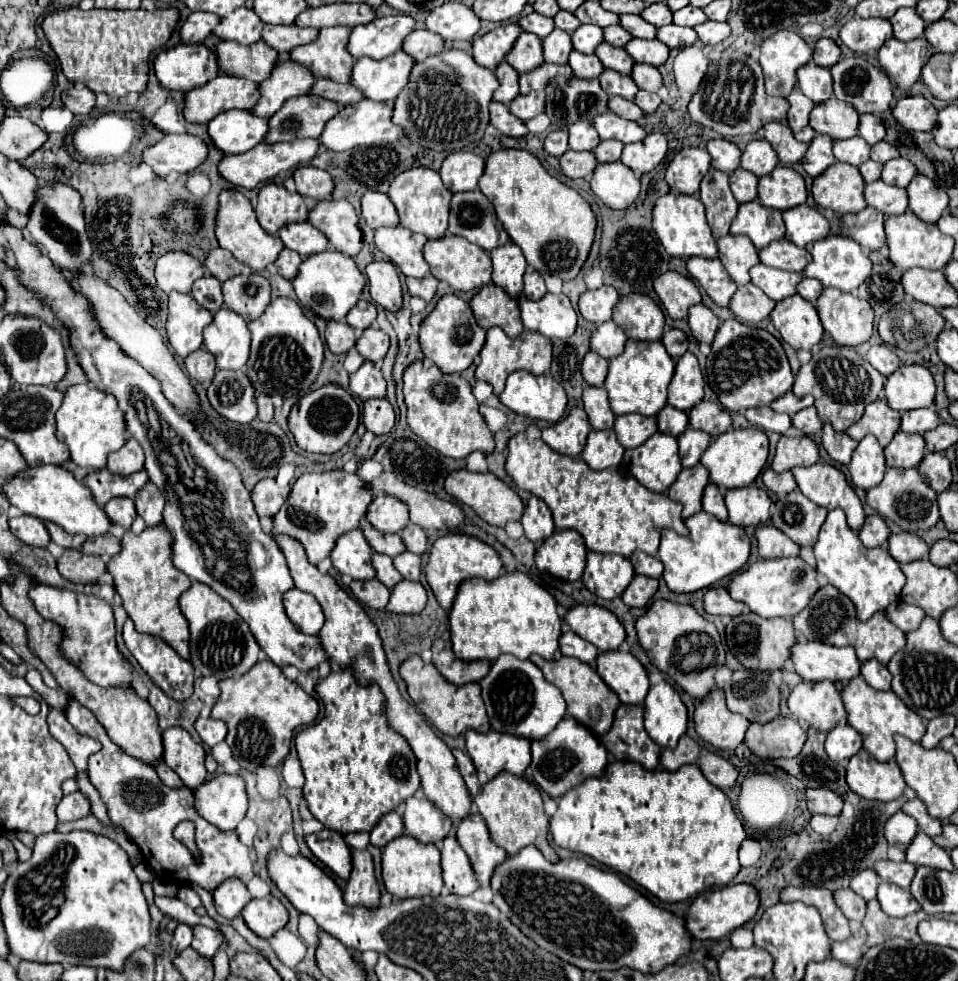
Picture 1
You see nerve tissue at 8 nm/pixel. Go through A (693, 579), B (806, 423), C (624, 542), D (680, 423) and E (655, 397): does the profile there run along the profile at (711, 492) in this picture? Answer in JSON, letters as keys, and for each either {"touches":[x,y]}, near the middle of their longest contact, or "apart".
{"A":{"touches":[714,516]},"B":"apart","C":"apart","D":"apart","E":"apart"}

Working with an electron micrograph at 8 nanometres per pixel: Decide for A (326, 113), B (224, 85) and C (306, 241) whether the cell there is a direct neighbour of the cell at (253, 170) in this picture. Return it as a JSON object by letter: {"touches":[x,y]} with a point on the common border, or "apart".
{"A":{"touches":[289,141]},"B":"apart","C":"apart"}

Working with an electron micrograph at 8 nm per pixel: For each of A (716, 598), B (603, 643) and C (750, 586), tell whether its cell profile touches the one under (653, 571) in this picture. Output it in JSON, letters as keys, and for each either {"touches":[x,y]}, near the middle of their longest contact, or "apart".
{"A":"apart","B":"apart","C":"apart"}

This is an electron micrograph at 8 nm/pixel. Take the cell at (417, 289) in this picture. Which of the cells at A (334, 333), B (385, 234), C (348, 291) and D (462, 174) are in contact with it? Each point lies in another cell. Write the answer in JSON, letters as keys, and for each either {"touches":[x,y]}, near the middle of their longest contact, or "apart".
{"A":"apart","B":{"touches":[418,277]},"C":"apart","D":"apart"}

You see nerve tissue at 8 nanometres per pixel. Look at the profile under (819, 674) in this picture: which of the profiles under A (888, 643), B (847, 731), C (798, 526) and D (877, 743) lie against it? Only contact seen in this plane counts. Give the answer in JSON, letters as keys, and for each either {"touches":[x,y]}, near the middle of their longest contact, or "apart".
{"A":{"touches":[835,645]},"B":"apart","C":"apart","D":{"touches":[851,678]}}

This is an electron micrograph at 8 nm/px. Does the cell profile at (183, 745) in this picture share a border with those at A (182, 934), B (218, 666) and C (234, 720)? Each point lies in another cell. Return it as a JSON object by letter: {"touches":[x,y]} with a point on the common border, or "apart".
{"A":"apart","B":"apart","C":"apart"}

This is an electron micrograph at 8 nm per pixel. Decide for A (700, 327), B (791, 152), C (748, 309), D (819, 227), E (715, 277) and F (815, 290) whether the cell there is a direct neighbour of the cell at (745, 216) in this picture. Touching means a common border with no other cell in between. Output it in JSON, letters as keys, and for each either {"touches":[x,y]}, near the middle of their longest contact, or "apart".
{"A":"apart","B":"apart","C":"apart","D":{"touches":[784,224]},"E":"apart","F":"apart"}

